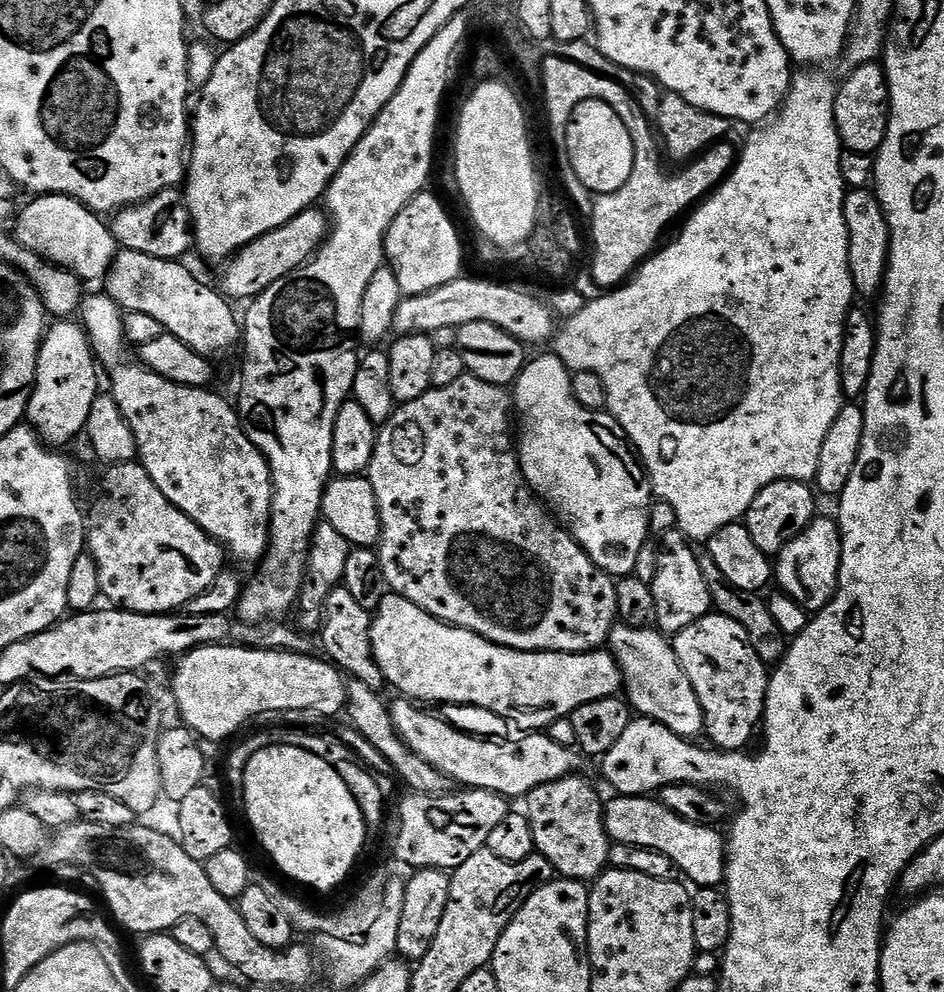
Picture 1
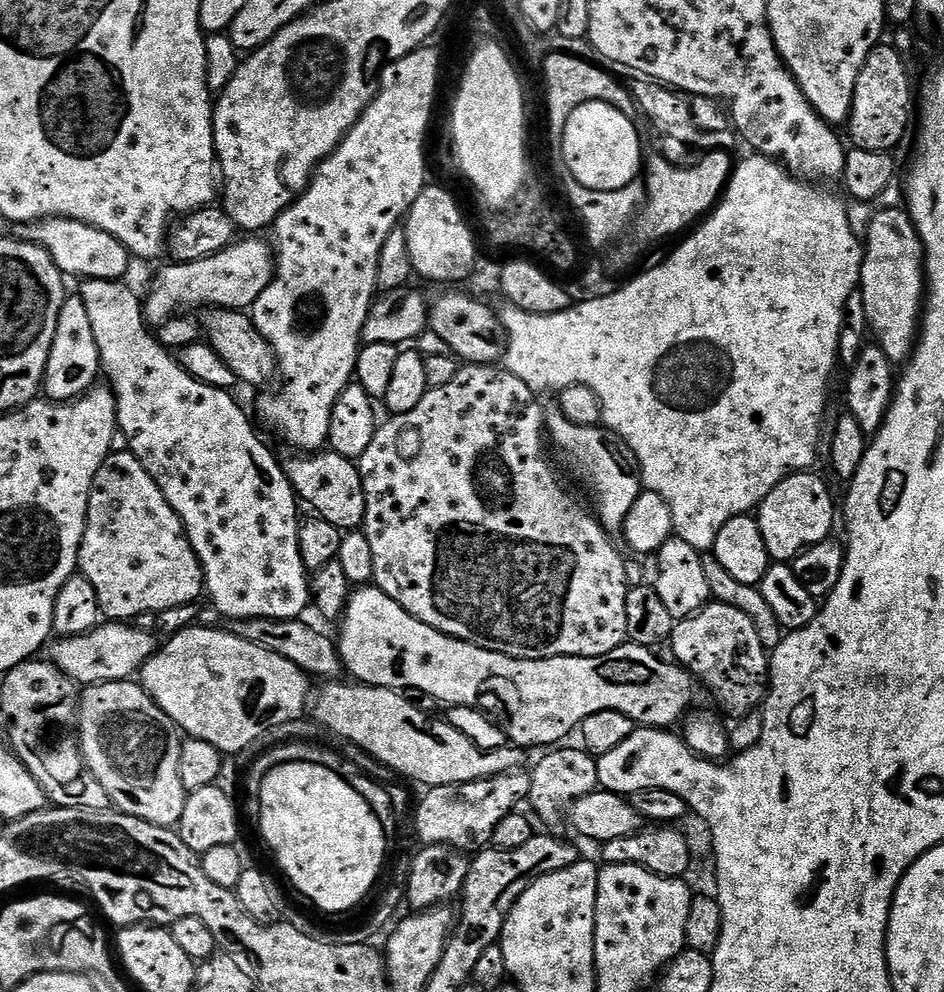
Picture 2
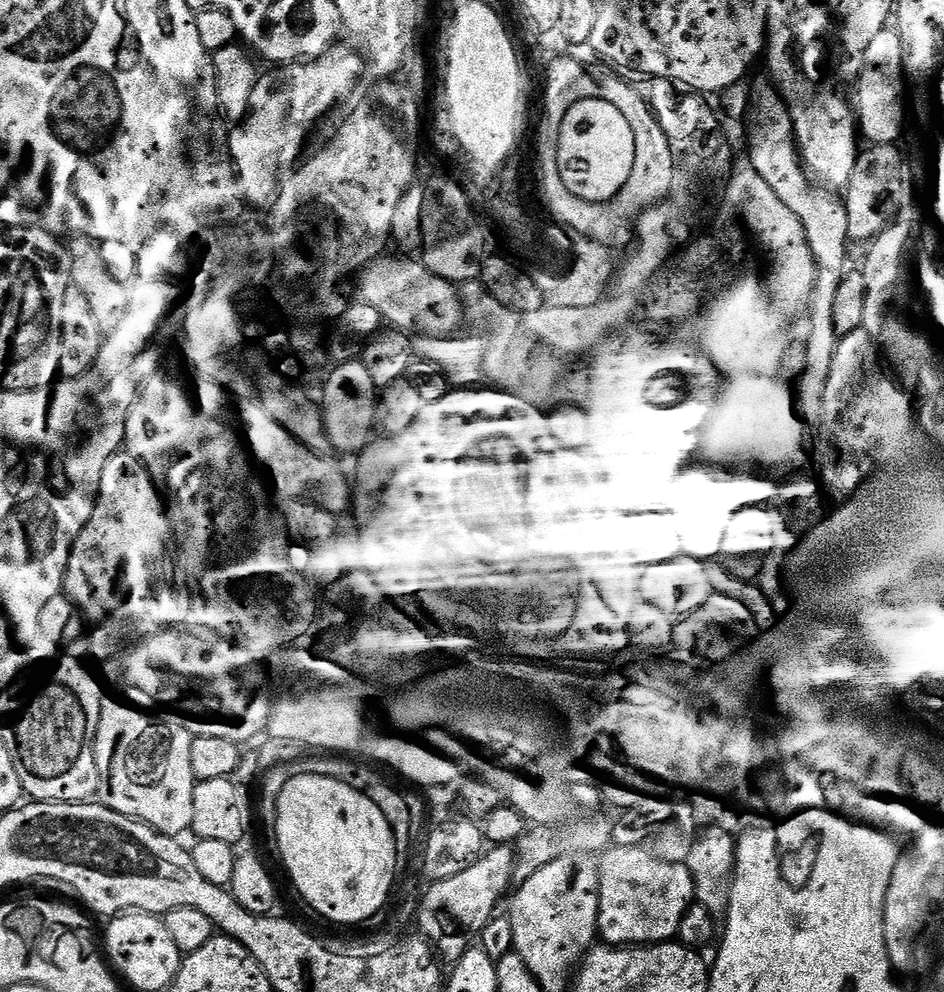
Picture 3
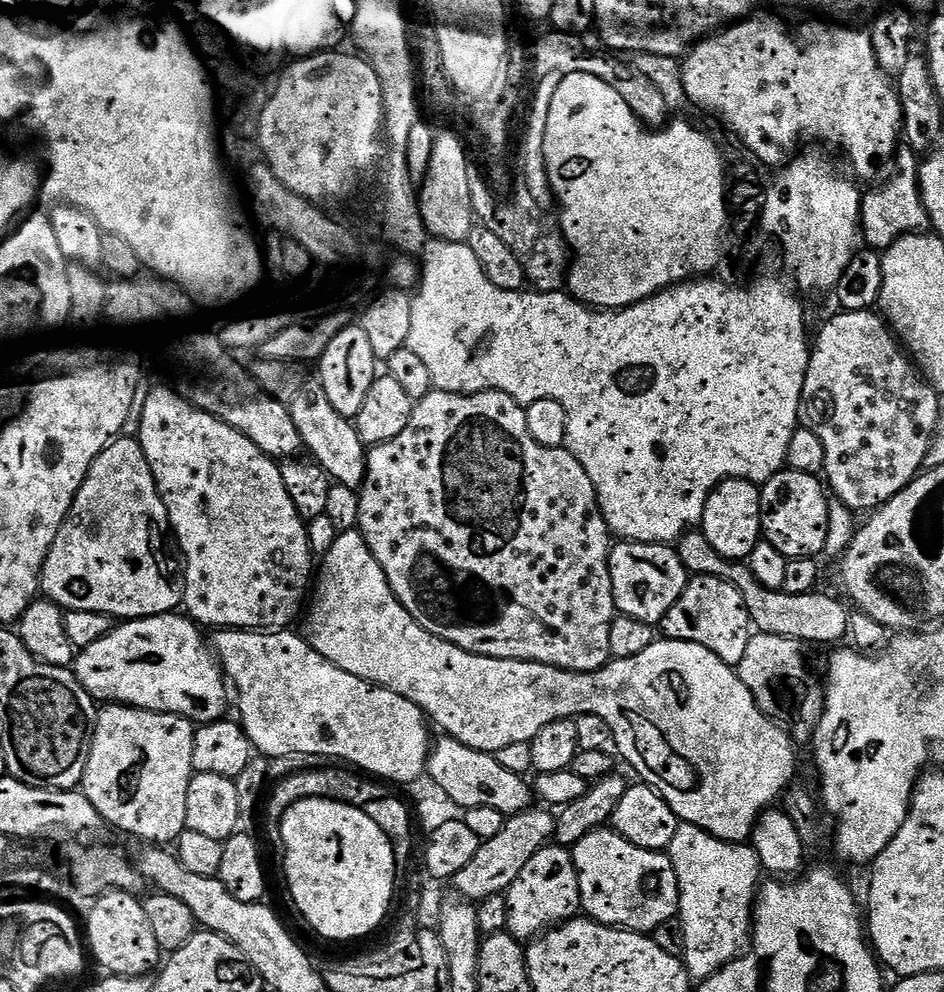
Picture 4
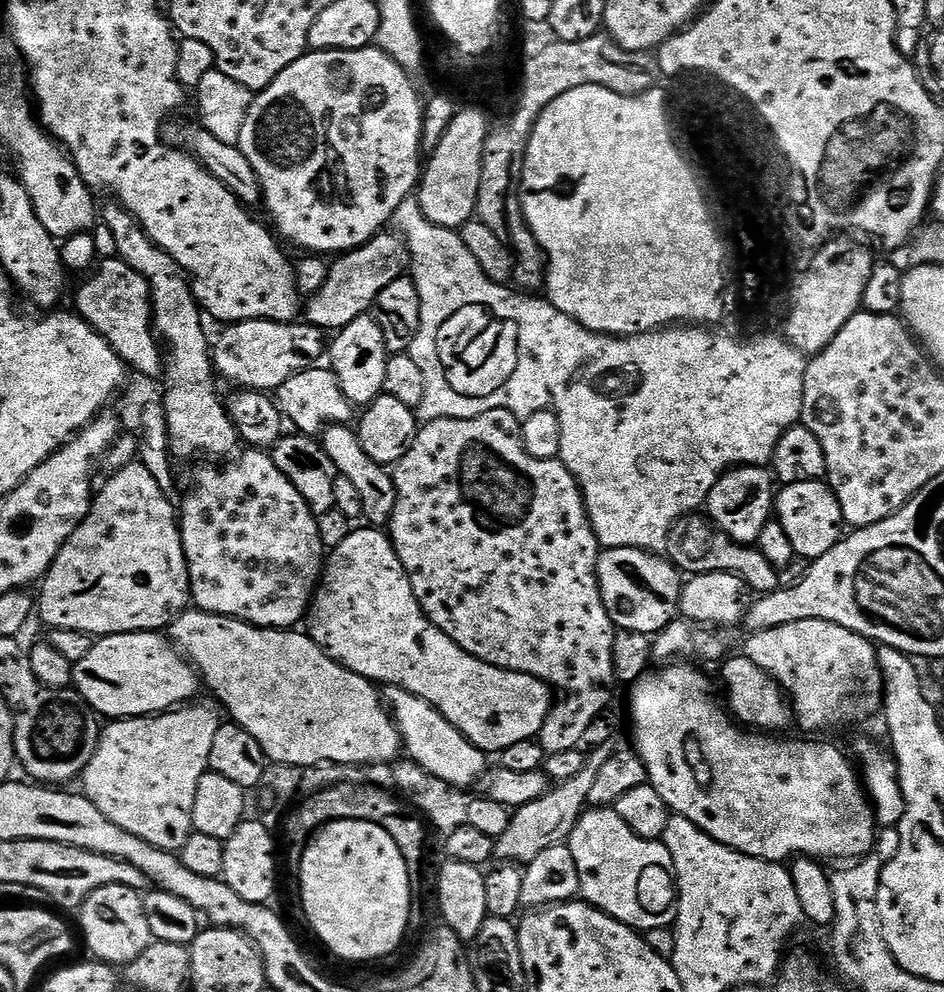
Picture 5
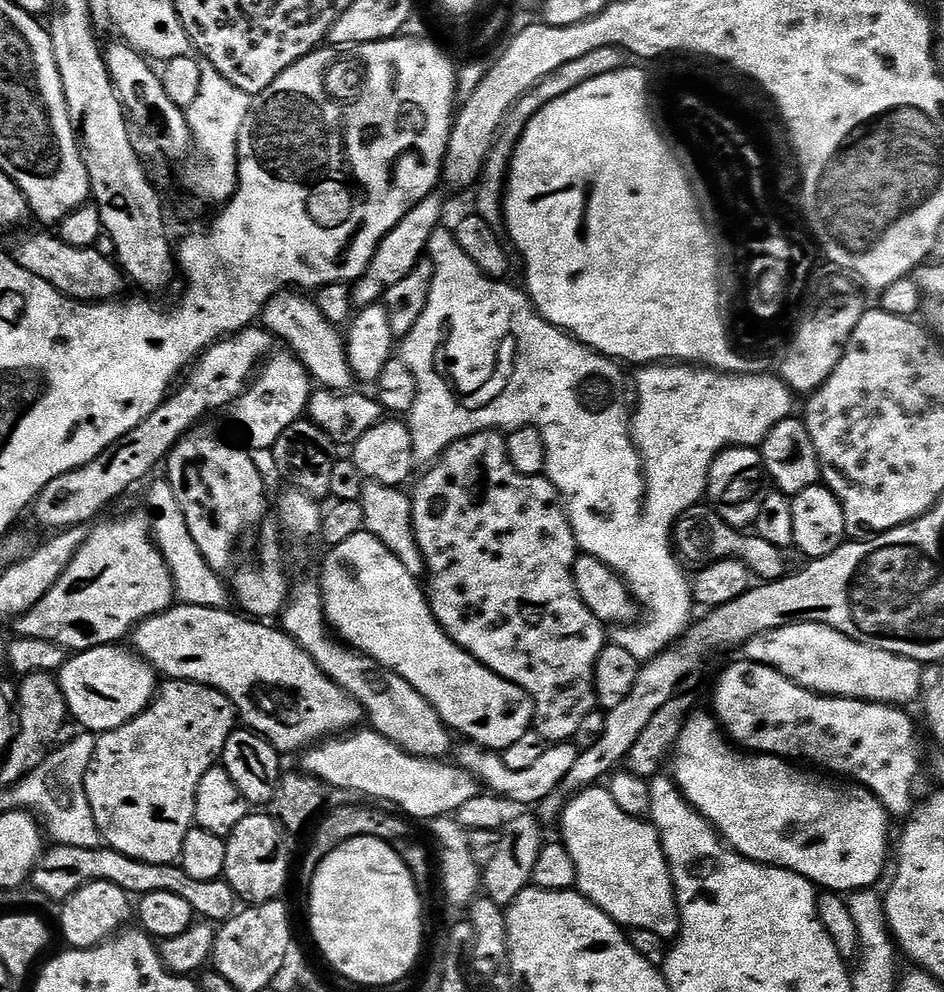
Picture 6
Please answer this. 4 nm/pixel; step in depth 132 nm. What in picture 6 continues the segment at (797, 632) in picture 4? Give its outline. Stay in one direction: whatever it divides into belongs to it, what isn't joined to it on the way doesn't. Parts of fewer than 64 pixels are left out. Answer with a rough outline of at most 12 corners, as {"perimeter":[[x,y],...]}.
{"perimeter":[[708,506],[676,522],[681,561],[740,560],[757,581],[780,580],[781,549],[730,526]]}

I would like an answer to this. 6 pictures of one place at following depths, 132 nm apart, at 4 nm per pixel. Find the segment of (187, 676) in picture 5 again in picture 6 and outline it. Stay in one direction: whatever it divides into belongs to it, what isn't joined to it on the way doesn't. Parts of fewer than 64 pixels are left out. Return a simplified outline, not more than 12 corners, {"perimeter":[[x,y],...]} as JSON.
{"perimeter":[[103,644],[58,673],[69,717],[113,732],[144,711],[158,673]]}

